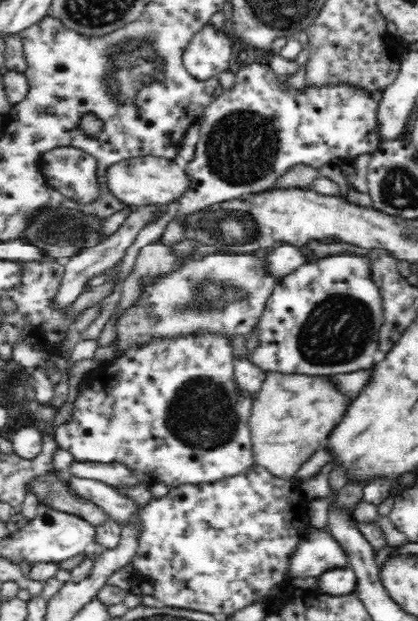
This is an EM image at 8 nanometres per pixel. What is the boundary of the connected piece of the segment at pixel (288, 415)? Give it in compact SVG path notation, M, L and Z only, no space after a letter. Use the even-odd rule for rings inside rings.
M269 373L251 404L249 427L253 438L255 463L285 478L321 447L329 429L345 417L351 397L331 379L332 376L301 376Z

